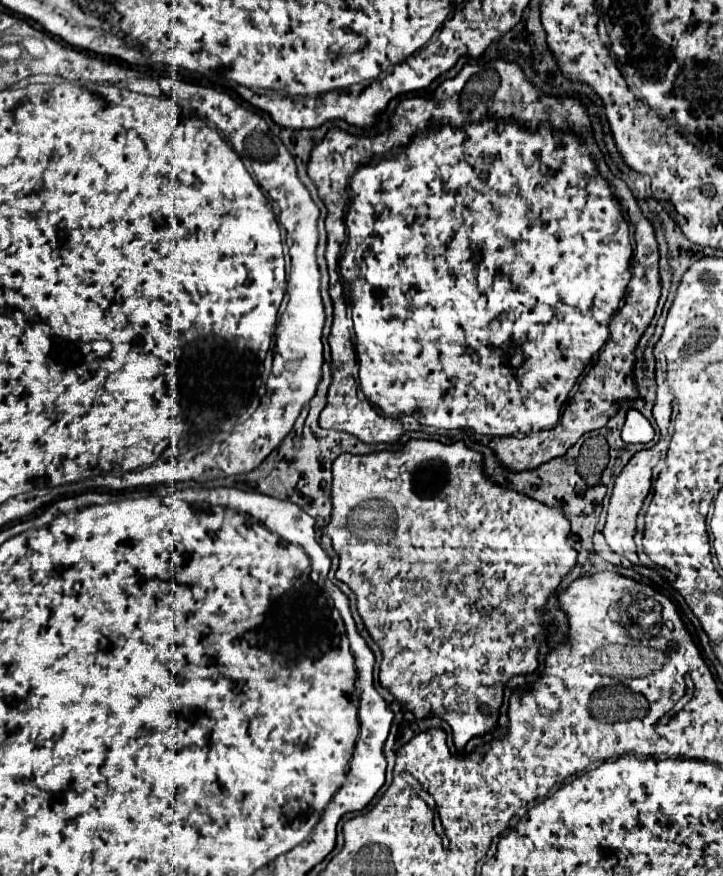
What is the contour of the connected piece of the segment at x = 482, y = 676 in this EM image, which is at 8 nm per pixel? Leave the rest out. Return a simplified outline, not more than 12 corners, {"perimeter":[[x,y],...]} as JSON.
{"perimeter":[[462,441],[334,461],[380,683],[456,749],[534,673],[560,509]]}

